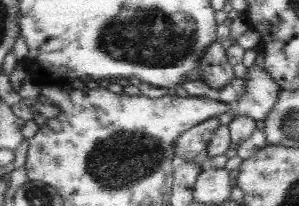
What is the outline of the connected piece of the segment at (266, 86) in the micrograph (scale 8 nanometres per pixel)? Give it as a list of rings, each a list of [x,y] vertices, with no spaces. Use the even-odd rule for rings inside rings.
[[[264,64],[249,67],[245,79],[247,92],[239,97],[234,111],[217,116],[221,125],[229,125],[237,115],[249,116],[264,122],[278,103],[283,88],[266,71]]]

